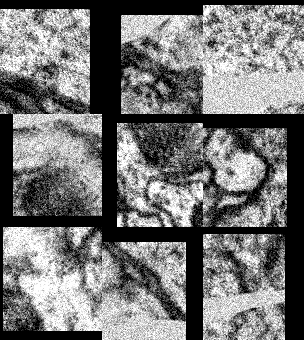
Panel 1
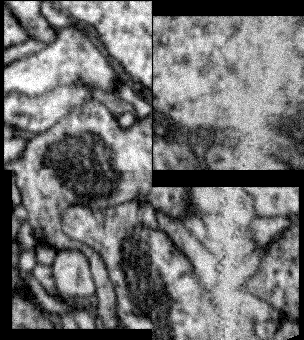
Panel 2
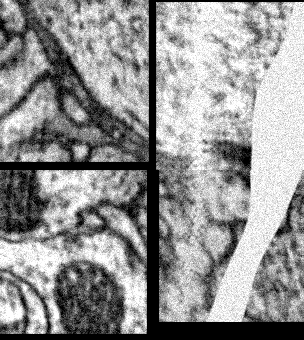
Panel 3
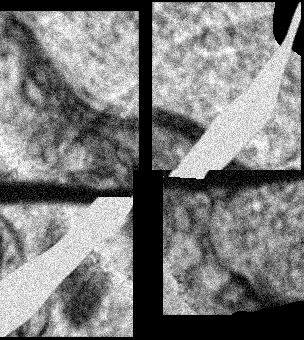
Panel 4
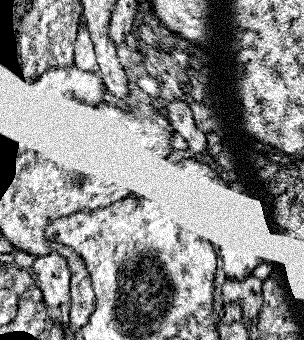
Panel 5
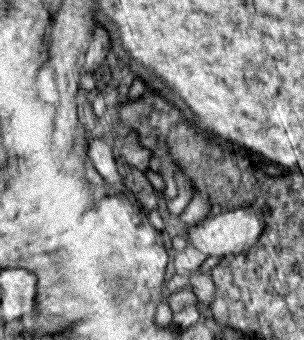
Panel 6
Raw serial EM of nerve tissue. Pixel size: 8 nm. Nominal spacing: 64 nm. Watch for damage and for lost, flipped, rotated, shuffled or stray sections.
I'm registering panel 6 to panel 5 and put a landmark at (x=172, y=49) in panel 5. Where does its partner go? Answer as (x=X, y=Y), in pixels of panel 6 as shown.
(x=120, y=83)

